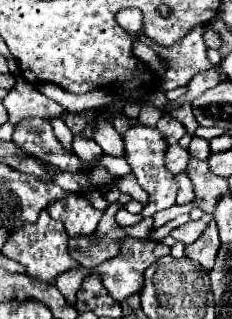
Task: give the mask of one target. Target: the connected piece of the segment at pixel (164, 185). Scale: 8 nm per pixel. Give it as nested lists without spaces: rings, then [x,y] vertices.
[[[136,124],[132,126],[124,136],[124,144],[126,144],[126,160],[132,166],[132,172],[138,180],[138,184],[148,192],[150,196],[150,204],[140,212],[142,218],[150,218],[154,212],[170,208],[176,204],[176,192],[178,192],[178,182],[176,182],[176,174],[172,174],[166,168],[166,150],[168,150],[168,142],[162,136],[162,132],[158,128],[152,126],[142,126]]]

